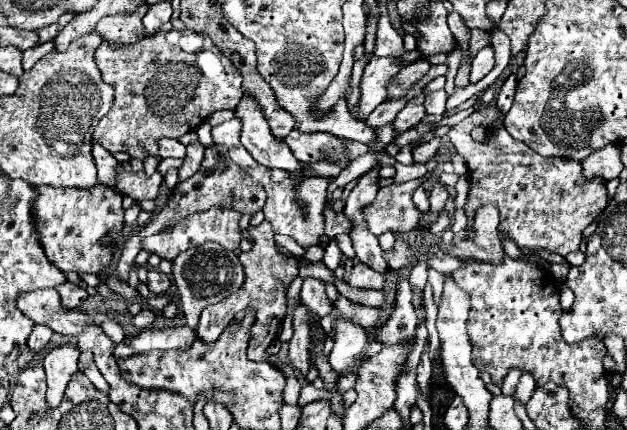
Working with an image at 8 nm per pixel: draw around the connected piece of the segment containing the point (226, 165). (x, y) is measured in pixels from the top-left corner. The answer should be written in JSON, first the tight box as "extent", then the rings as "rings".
{"extent":[117,146,265,282],"rings":[[[221,146],[205,148],[205,158],[203,158],[203,164],[201,164],[201,170],[197,172],[197,176],[193,176],[185,182],[179,182],[177,188],[173,190],[173,196],[169,198],[169,204],[149,222],[149,226],[145,226],[139,234],[127,238],[125,248],[121,252],[119,266],[117,266],[119,278],[123,282],[129,280],[131,266],[135,264],[135,256],[141,252],[141,240],[145,236],[157,234],[165,226],[173,226],[173,224],[185,220],[187,216],[197,214],[197,212],[207,212],[209,208],[233,208],[239,214],[253,216],[257,210],[263,208],[263,204],[265,204],[265,190],[257,182],[253,182],[251,176],[243,168],[239,168],[237,164],[233,164],[233,160],[229,160],[229,154],[225,152],[225,148],[221,148]]]}

